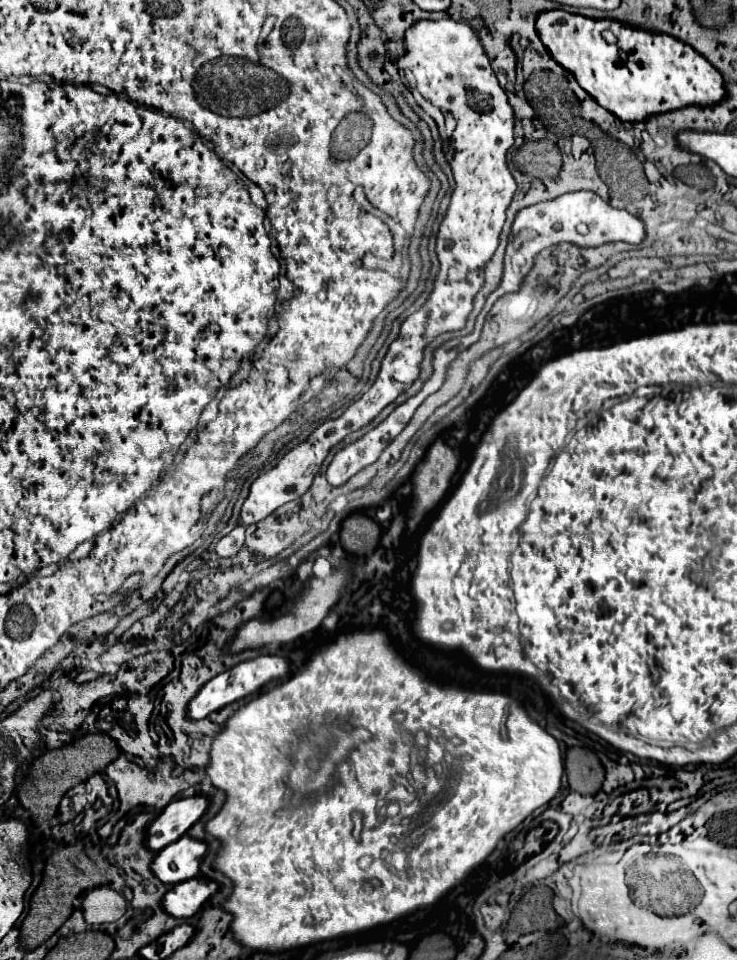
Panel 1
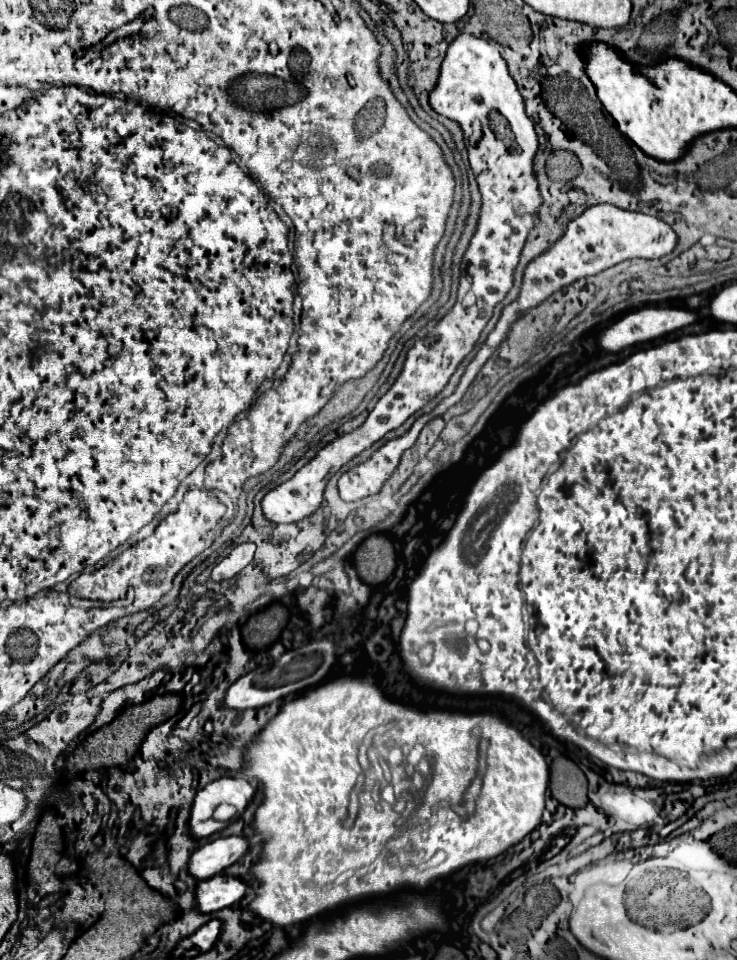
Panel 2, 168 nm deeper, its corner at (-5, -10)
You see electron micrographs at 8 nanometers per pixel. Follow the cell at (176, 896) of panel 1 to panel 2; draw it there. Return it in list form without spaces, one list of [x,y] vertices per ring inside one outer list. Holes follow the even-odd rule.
[[[216,874],[196,886],[196,910],[210,914],[238,902],[246,892],[246,884],[238,878]]]

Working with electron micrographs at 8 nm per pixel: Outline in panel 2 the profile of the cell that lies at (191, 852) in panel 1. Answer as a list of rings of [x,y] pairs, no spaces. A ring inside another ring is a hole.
[[[222,836],[200,844],[188,858],[186,872],[194,880],[206,880],[220,874],[234,862],[238,862],[248,850],[248,842],[240,836]]]

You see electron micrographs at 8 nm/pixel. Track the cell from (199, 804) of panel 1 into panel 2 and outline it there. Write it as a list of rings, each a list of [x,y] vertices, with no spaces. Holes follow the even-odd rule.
[[[220,778],[202,788],[196,798],[188,818],[188,832],[194,840],[204,840],[214,832],[228,826],[228,822],[218,822],[214,812],[220,804],[232,804],[238,816],[244,812],[246,804],[254,796],[254,788],[244,778]]]

